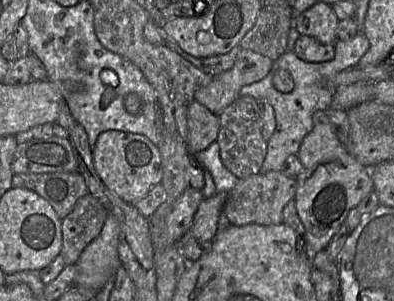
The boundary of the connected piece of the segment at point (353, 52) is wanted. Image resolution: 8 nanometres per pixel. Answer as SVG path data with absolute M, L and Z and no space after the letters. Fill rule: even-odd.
M359 31L349 40L336 40L334 44L334 58L320 63L301 60L294 51L284 52L277 60L269 74L263 79L245 85L240 90L240 97L251 96L258 102L268 102L274 109L276 128L267 142L267 153L259 173L268 171L282 171L283 164L288 156L296 155L302 140L314 127L313 114L317 110L326 111L332 106L335 87L331 85L331 78L349 66L357 65L363 55L368 51L369 40L363 31ZM278 70L289 71L294 88L289 93L277 90L273 84L273 78Z

